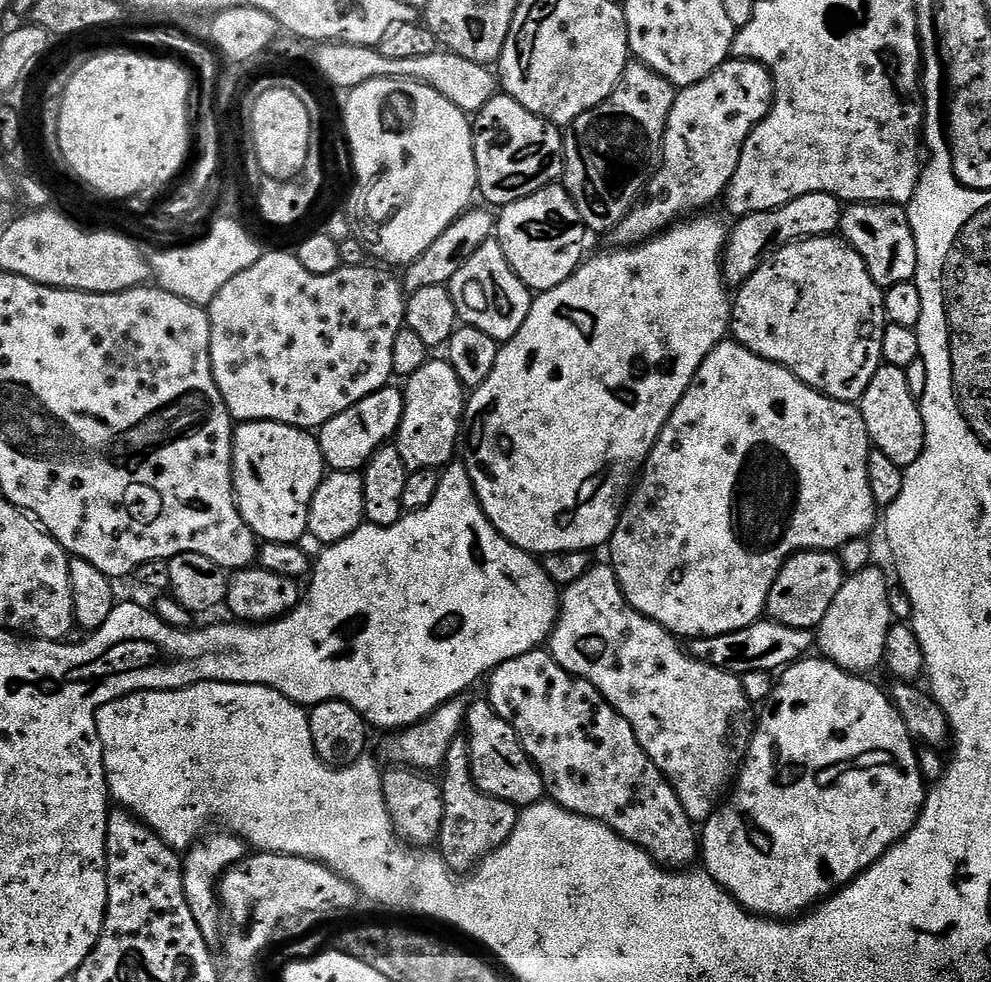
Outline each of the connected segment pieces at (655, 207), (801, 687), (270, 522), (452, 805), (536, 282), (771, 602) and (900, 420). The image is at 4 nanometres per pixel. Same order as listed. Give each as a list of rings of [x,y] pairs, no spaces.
[[[729,58],[721,68],[702,78],[702,82],[679,89],[666,118],[660,167],[648,183],[642,202],[637,203],[627,218],[612,229],[610,239],[613,245],[642,244],[671,228],[681,218],[707,209],[704,207],[715,200],[717,203],[730,178],[734,178],[734,170],[738,170],[738,158],[746,138],[750,138],[771,108],[772,76],[757,60]]]
[[[823,658],[812,659],[797,660],[779,673],[780,681],[777,682],[776,689],[769,694],[764,709],[761,712],[759,709],[752,733],[752,743],[748,745],[748,755],[744,758],[738,779],[730,795],[716,809],[713,816],[703,821],[702,835],[698,840],[703,871],[711,874],[714,882],[721,884],[746,911],[754,912],[758,916],[796,918],[807,913],[813,906],[846,887],[852,879],[864,873],[874,862],[878,862],[882,854],[889,852],[916,825],[920,811],[924,809],[926,783],[919,772],[916,757],[918,748],[912,735],[906,730],[906,722],[902,722],[898,710],[892,705],[889,693],[885,689],[883,692],[878,685],[871,684],[863,675],[843,672],[836,664],[831,664],[829,660]]]
[[[273,420],[235,425],[232,434],[232,491],[254,535],[264,542],[300,544],[308,532],[308,507],[326,475],[320,441],[311,431]]]
[[[458,735],[454,742],[450,742],[450,750],[446,750],[446,758],[442,765],[443,772],[442,791],[445,797],[460,796],[460,804],[452,799],[447,801],[440,823],[438,851],[448,868],[457,874],[464,874],[475,868],[494,850],[498,850],[498,846],[502,846],[506,838],[510,838],[516,825],[518,809],[515,804],[496,800],[478,790],[478,786],[472,781],[467,735]]]
[[[560,182],[548,184],[521,201],[501,207],[494,224],[494,236],[500,241],[502,254],[506,254],[506,262],[510,262],[514,274],[536,294],[562,286],[585,259],[586,229],[567,188]]]
[[[797,552],[785,560],[768,595],[767,615],[782,626],[819,629],[830,602],[834,602],[838,590],[842,590],[846,573],[839,555],[830,552]]]
[[[881,363],[874,378],[870,378],[870,386],[866,386],[860,397],[858,407],[875,451],[886,454],[899,468],[909,468],[918,462],[924,449],[924,423],[917,397],[910,394],[910,386],[906,383],[905,369]]]

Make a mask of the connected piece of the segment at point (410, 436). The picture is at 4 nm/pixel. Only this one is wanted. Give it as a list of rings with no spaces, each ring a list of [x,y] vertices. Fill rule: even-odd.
[[[429,358],[418,374],[407,377],[403,385],[404,409],[402,422],[394,437],[394,446],[402,462],[410,470],[414,468],[443,469],[453,463],[462,436],[462,421],[466,407],[464,383],[454,374],[447,359]]]

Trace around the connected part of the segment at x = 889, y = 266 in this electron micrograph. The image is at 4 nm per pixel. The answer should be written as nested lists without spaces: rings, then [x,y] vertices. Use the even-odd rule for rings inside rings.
[[[849,203],[841,211],[839,235],[866,262],[870,278],[885,290],[907,284],[916,279],[918,250],[908,213],[899,204],[854,204]]]

